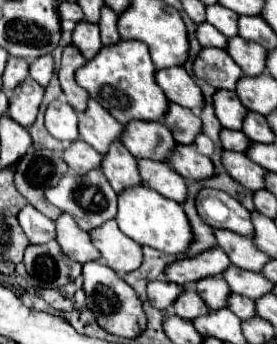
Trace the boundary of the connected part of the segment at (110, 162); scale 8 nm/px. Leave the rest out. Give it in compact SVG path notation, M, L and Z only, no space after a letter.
M120 142L110 144L110 150L102 158L100 168L116 192L124 190L126 186L140 184L136 158Z

